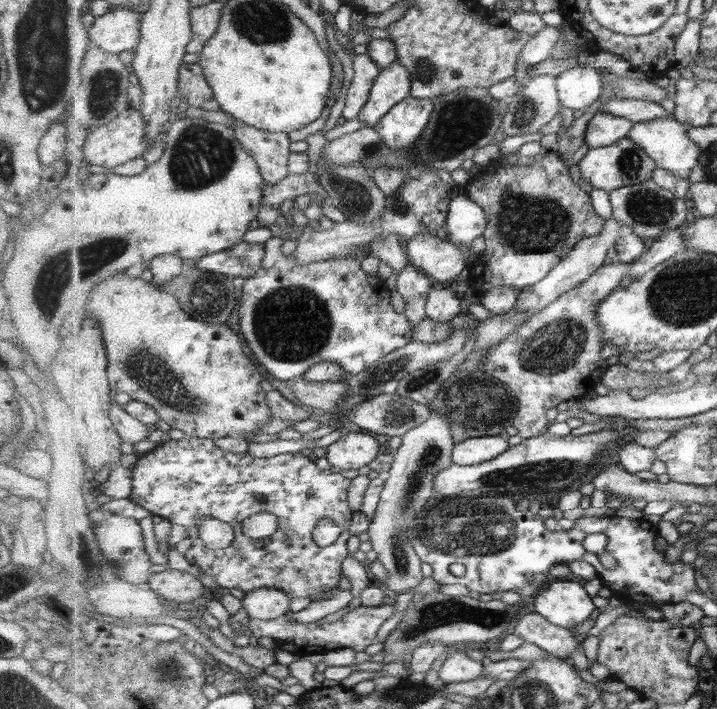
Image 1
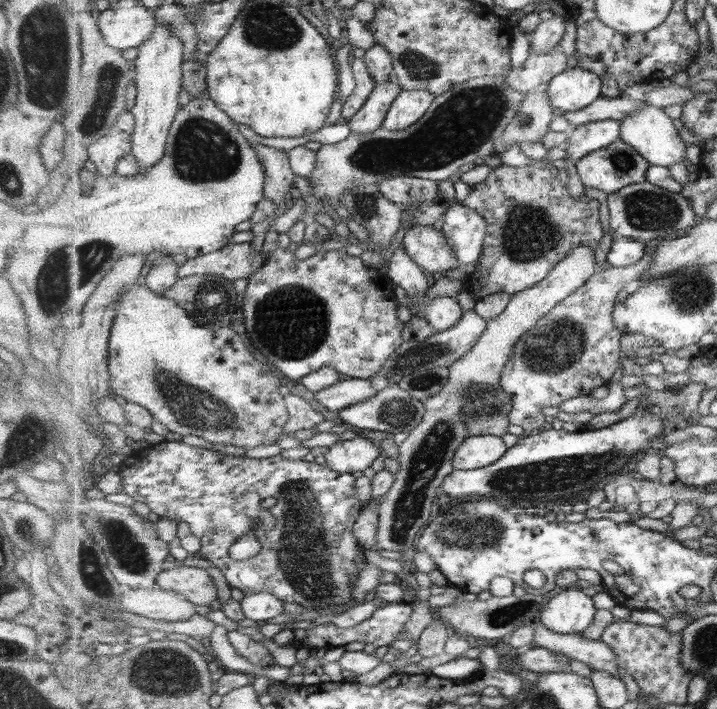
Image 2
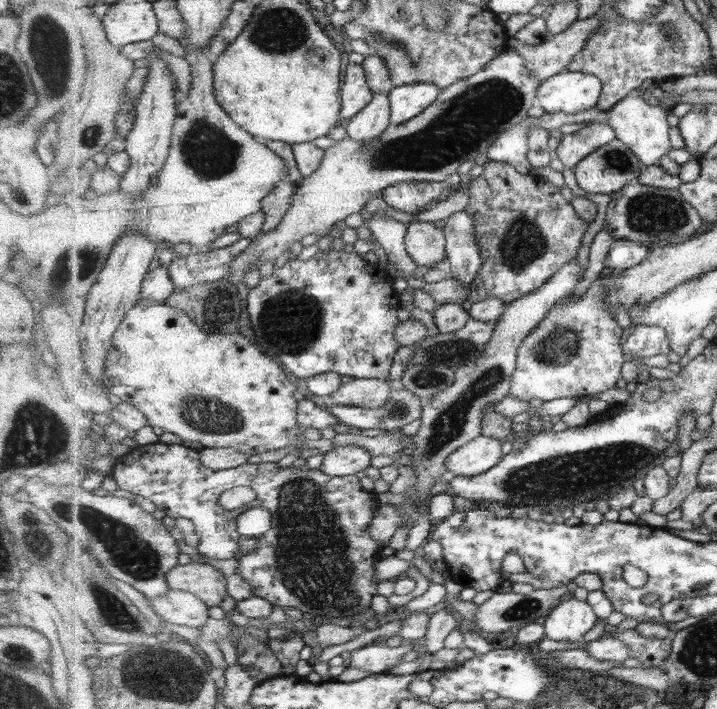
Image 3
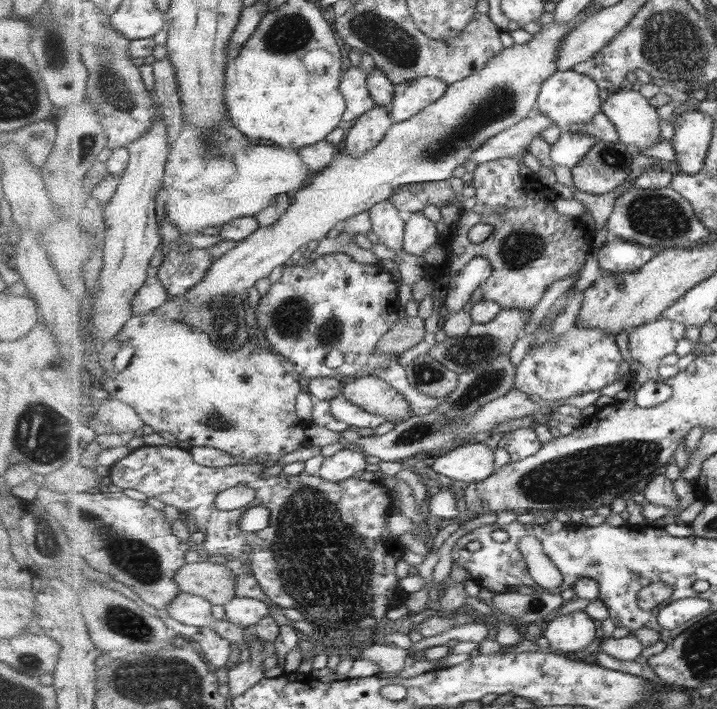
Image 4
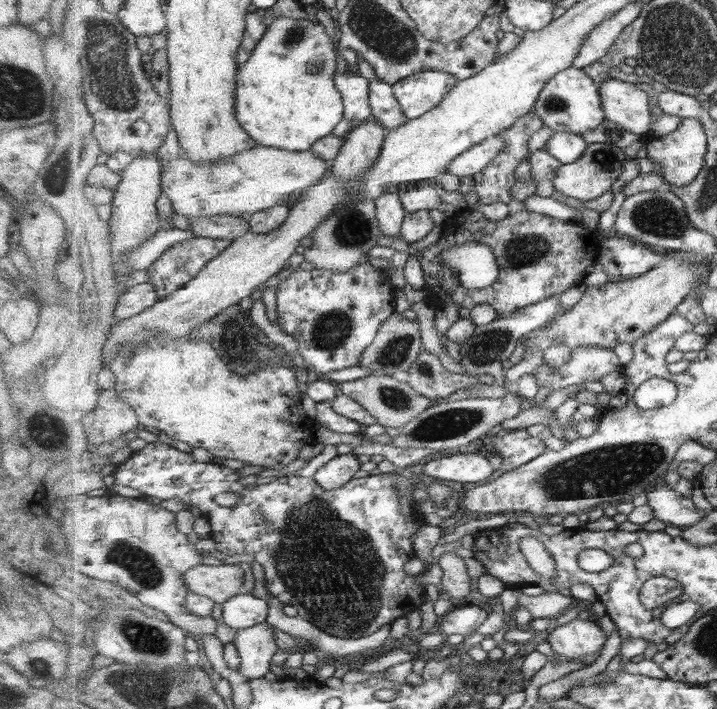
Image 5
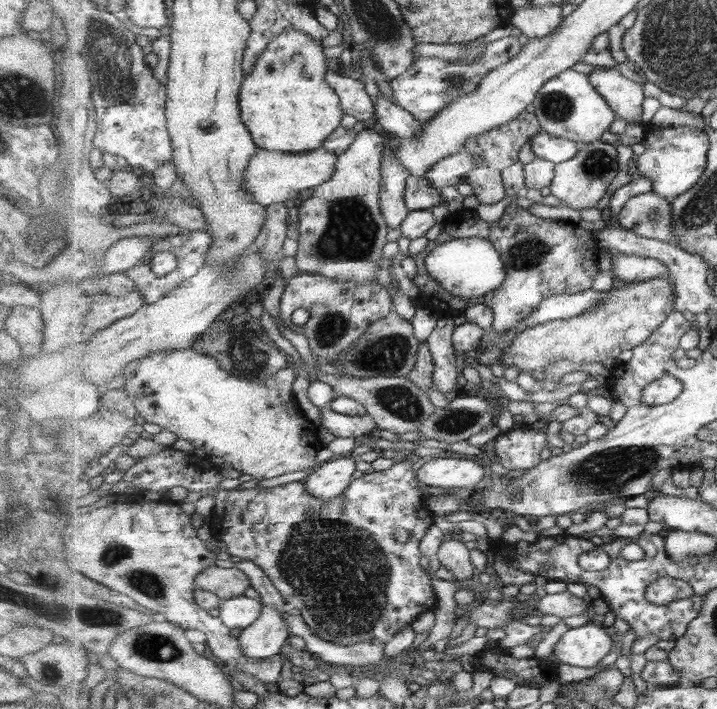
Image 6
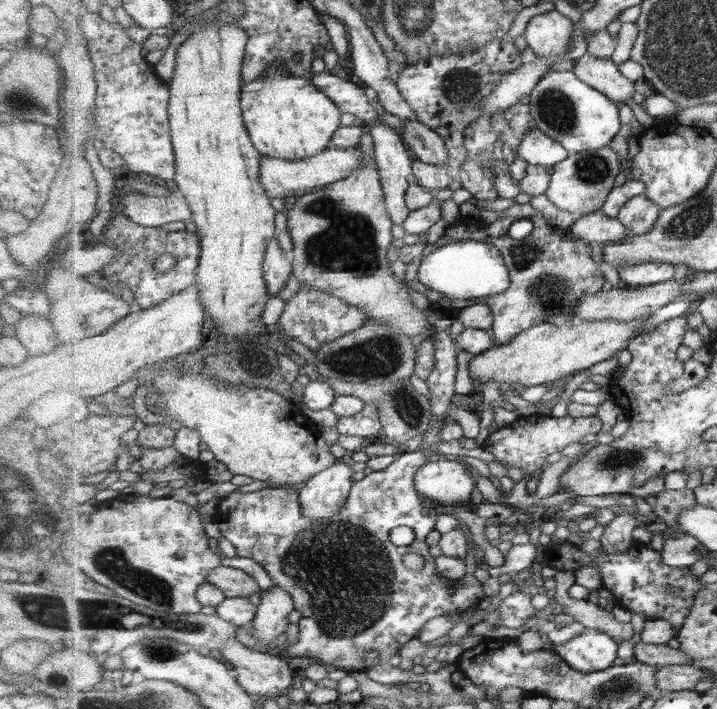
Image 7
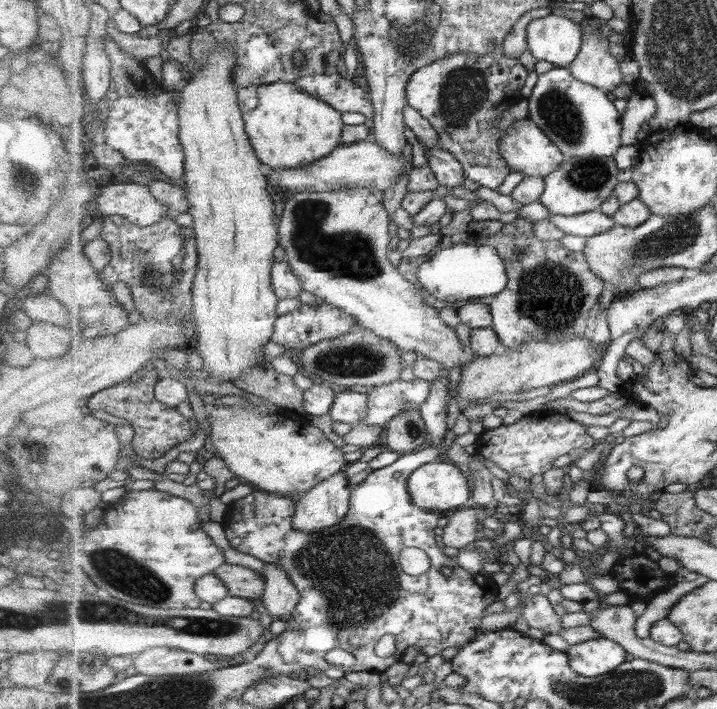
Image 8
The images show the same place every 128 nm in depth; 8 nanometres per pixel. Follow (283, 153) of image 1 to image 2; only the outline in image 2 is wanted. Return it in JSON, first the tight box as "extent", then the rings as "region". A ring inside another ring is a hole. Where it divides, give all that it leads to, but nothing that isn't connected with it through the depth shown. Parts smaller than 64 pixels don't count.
{"extent":[254,145,296,219],"region":[[[254,145],[266,168],[265,197],[277,204],[275,219],[283,217],[291,206],[289,190],[294,186],[296,172],[292,169],[287,150]]]}

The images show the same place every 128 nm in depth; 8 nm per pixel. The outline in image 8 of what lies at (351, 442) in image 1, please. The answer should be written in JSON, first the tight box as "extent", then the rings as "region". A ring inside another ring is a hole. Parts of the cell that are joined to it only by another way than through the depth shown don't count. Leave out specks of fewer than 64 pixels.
{"extent":[293,472,352,532],"region":[[[345,472],[321,482],[296,500],[293,528],[315,532],[339,524],[350,512],[352,484]]]}

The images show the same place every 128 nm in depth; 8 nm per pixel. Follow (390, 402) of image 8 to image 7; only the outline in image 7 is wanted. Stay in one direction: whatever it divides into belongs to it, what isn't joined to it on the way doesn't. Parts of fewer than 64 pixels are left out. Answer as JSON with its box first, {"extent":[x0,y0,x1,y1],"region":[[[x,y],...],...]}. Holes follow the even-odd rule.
{"extent":[337,404,382,438],"region":[[[366,404],[361,413],[355,417],[339,418],[337,433],[345,436],[361,436],[366,438],[382,433],[379,410],[375,404]]]}

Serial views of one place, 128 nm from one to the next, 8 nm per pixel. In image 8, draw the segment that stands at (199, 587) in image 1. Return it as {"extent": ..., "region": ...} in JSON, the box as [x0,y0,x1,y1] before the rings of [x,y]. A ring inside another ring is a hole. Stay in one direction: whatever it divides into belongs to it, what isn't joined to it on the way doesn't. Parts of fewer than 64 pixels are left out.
{"extent":[214,562,266,601],"region":[[[226,562],[214,573],[225,582],[231,595],[252,601],[261,600],[264,595],[266,579],[252,568]]]}

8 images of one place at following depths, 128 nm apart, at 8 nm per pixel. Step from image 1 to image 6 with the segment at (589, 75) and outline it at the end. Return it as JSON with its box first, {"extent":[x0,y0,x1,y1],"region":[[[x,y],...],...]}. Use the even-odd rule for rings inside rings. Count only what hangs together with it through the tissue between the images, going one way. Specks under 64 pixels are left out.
{"extent":[535,70,620,144],"region":[[[567,70],[552,78],[535,97],[535,114],[542,130],[557,138],[568,138],[580,144],[602,140],[602,136],[620,117],[607,99],[591,84],[587,74]]]}

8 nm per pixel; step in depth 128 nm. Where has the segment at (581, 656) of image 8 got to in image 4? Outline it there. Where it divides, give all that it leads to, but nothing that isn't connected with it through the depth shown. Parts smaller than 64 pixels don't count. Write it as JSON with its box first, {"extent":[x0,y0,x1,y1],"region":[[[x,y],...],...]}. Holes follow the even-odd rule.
{"extent":[544,610,597,652],"region":[[[583,610],[568,615],[554,615],[554,619],[547,622],[544,627],[544,637],[550,643],[549,650],[579,652],[595,642],[597,621]]]}

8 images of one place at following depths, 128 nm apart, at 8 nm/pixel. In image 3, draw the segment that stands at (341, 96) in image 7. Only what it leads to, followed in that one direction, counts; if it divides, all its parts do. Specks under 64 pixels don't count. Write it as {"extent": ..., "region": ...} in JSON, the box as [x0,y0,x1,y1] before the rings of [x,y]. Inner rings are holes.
{"extent":[341,64,374,123],"region":[[[348,64],[347,73],[344,75],[343,110],[341,117],[346,123],[357,114],[361,113],[373,100],[374,91],[368,85],[366,71],[362,64]]]}

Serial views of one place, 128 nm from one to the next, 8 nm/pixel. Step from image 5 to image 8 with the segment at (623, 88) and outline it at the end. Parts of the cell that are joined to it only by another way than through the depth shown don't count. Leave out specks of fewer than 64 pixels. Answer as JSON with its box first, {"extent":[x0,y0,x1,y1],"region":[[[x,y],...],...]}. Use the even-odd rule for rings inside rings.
{"extent":[568,22,624,94],"region":[[[583,22],[581,25],[584,34],[582,49],[568,69],[575,78],[610,94],[624,82],[621,62],[611,54],[609,38],[600,35],[593,24]]]}

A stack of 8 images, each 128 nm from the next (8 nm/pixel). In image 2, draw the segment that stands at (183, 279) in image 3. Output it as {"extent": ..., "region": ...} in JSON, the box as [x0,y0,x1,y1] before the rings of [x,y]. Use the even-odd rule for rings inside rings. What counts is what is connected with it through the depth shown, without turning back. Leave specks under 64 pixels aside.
{"extent":[178,242,264,281],"region":[[[250,242],[229,243],[221,250],[186,259],[179,267],[178,275],[185,278],[195,274],[213,274],[234,281],[248,279],[264,263],[262,251],[254,250]]]}

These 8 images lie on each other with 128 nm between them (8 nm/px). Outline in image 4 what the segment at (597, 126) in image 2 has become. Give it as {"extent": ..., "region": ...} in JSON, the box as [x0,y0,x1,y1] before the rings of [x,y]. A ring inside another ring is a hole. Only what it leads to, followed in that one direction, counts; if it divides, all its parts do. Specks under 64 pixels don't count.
{"extent":[550,130,599,168],"region":[[[565,130],[556,143],[552,144],[550,158],[558,165],[575,168],[586,157],[586,154],[599,141],[594,136],[574,133]]]}

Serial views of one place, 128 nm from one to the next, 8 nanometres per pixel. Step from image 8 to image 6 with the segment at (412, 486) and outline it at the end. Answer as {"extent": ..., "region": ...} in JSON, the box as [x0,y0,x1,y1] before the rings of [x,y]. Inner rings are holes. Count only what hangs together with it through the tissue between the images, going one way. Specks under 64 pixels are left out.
{"extent":[417,458,485,490],"region":[[[435,458],[417,471],[421,485],[457,490],[468,488],[474,490],[485,476],[484,460],[470,458]]]}

